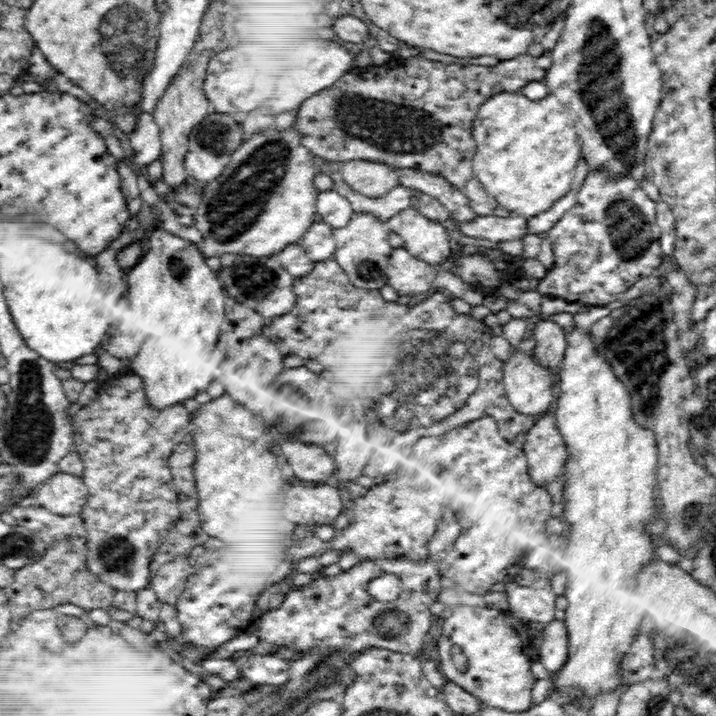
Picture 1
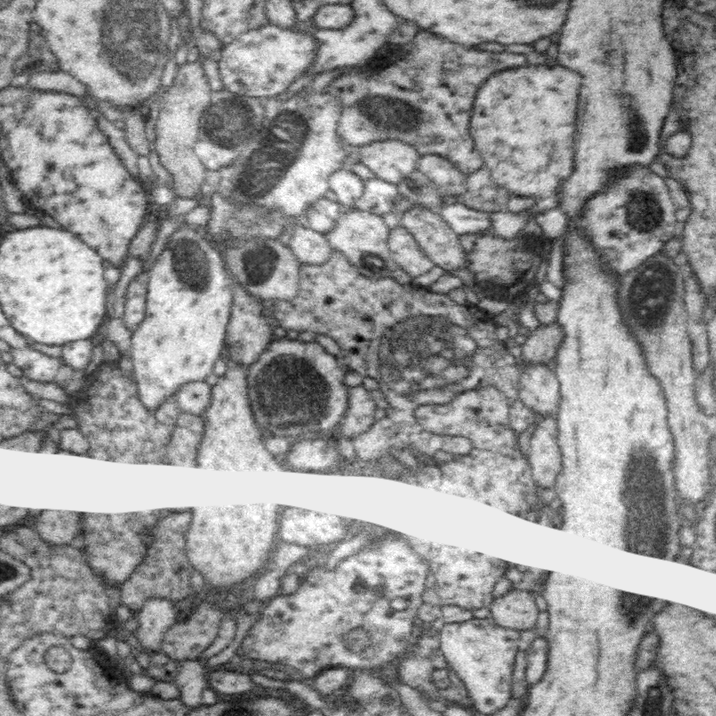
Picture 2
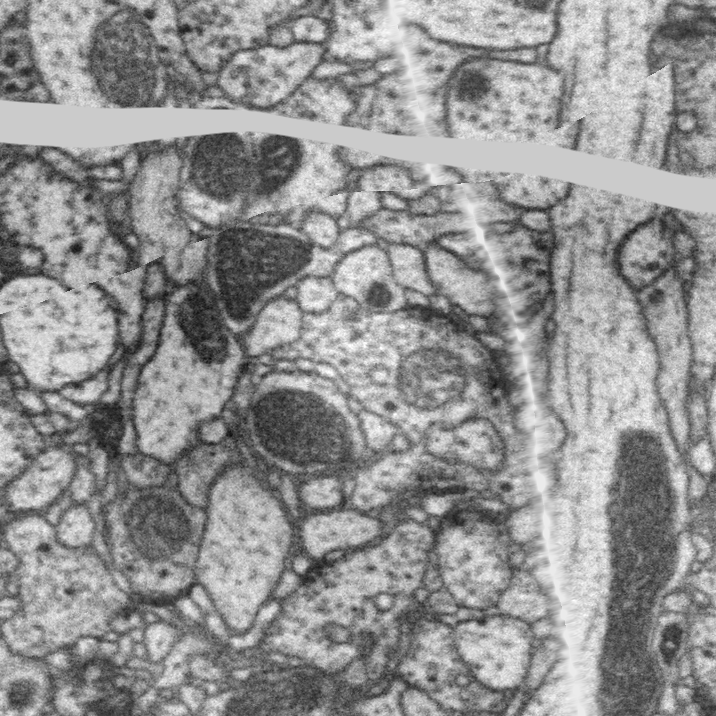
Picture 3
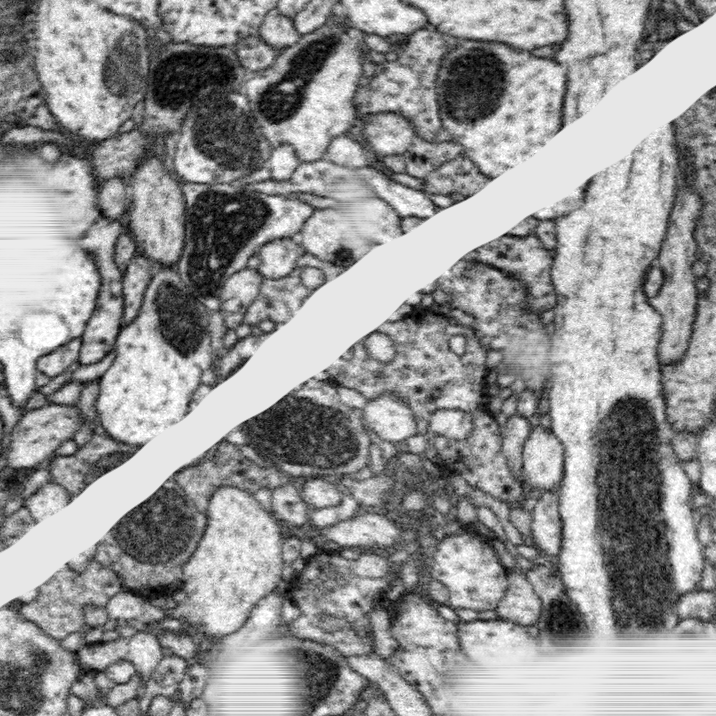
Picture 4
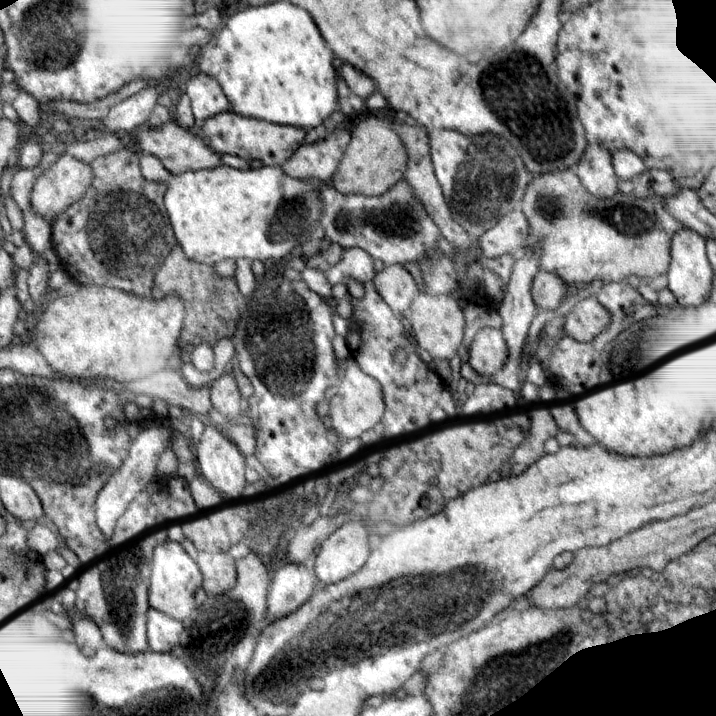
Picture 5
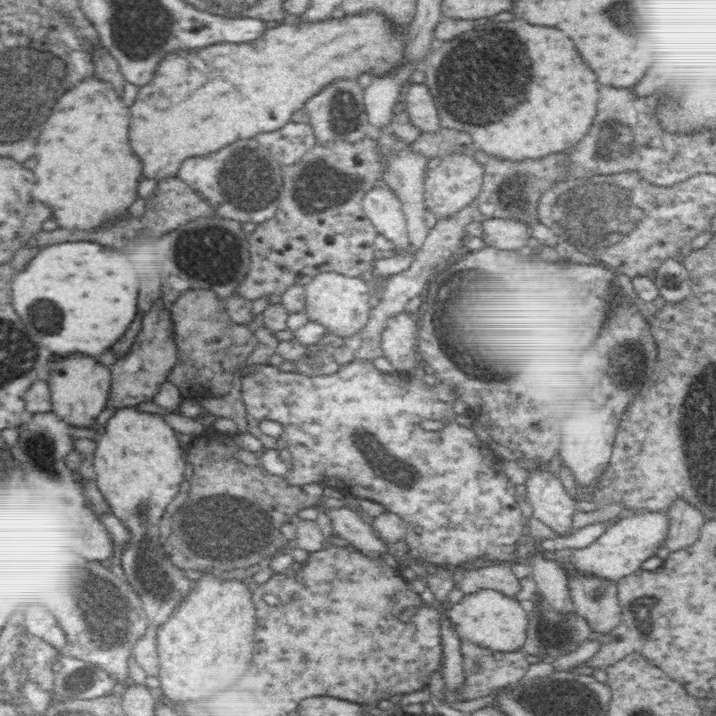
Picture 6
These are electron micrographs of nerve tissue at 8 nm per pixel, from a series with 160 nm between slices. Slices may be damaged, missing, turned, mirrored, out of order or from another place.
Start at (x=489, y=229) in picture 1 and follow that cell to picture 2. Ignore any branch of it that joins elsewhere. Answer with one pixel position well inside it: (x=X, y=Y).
(x=464, y=221)

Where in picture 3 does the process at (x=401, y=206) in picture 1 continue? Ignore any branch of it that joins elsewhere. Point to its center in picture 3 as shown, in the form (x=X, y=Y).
(x=249, y=265)

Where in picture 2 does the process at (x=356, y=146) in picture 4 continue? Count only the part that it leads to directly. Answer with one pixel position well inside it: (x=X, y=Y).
(x=348, y=187)

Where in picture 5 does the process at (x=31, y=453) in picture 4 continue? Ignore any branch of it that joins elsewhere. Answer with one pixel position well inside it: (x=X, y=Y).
(x=179, y=150)

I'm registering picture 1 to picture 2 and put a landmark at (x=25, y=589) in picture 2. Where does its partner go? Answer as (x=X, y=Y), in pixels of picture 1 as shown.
(x=35, y=565)

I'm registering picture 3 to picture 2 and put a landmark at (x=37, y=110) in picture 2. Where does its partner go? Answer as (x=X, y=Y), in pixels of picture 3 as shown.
(x=23, y=161)

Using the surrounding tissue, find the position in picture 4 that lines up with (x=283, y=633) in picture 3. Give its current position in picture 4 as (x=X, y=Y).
(x=282, y=622)

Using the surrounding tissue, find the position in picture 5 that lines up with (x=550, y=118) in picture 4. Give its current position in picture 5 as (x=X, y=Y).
(x=645, y=433)

